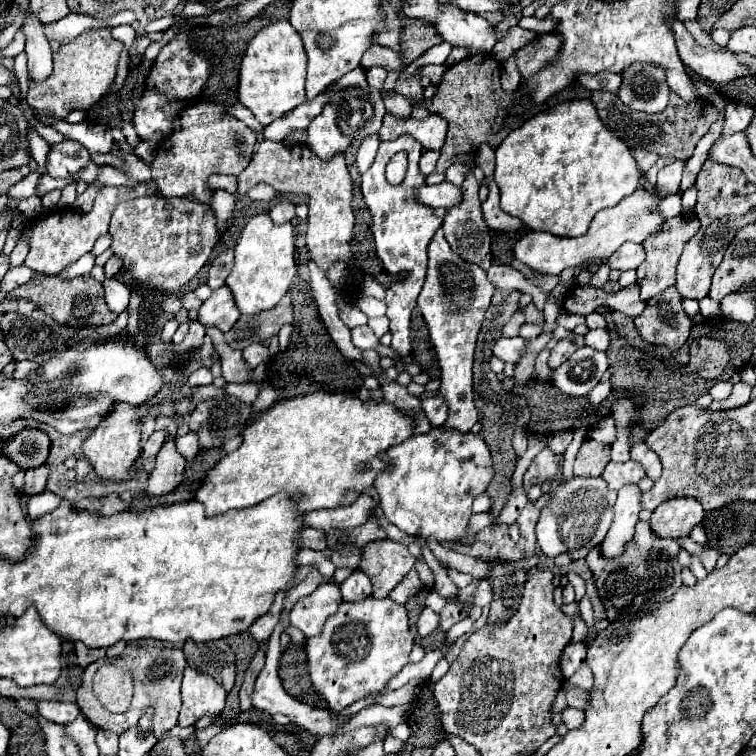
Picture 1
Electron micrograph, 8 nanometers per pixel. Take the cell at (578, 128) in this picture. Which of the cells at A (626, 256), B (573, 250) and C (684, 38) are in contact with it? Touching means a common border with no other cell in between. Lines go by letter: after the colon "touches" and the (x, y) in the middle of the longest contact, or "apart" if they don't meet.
A: apart
B: touches (590, 221)
C: apart

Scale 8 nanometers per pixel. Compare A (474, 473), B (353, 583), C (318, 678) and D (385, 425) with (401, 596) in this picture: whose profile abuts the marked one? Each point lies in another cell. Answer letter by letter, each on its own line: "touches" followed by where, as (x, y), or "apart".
A: apart
B: apart
C: touches (396, 602)
D: apart

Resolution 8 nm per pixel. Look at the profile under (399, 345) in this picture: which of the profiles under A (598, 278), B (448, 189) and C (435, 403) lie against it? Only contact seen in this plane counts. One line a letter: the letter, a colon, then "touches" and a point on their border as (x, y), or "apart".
A: apart
B: touches (420, 201)
C: apart

